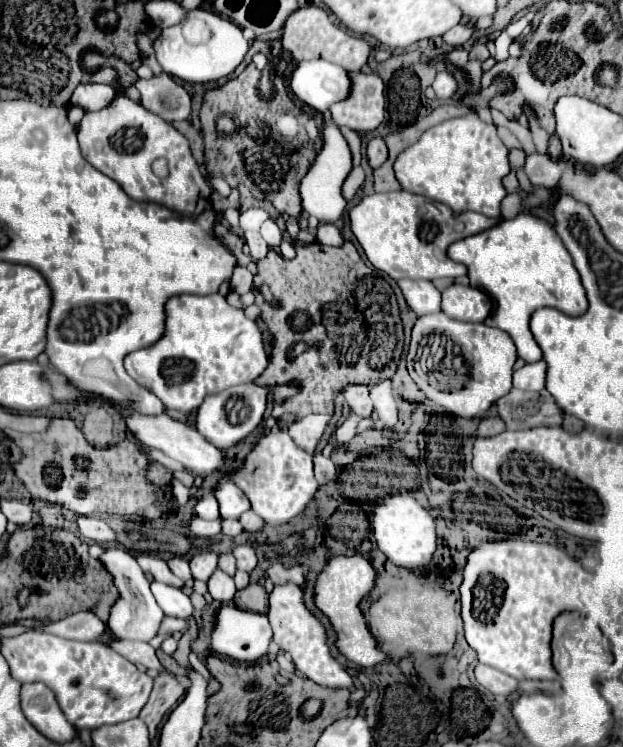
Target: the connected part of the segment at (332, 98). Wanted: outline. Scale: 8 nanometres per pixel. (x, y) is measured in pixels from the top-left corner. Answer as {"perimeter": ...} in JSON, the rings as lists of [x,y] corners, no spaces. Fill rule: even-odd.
{"perimeter":[[[303,61],[295,67],[289,87],[299,101],[319,113],[327,113],[329,105],[347,97],[349,73],[331,61]],[[341,87],[345,87],[345,95]]]}

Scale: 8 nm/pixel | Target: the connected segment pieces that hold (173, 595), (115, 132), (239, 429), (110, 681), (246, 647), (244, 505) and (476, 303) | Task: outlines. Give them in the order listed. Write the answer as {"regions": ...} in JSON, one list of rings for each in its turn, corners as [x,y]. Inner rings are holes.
{"regions":[[[[151,581],[151,593],[165,615],[179,617],[179,619],[187,619],[189,615],[193,615],[193,605],[181,589],[159,581]]],[[[117,95],[101,111],[85,113],[77,127],[77,135],[83,157],[97,171],[115,179],[133,201],[157,203],[191,219],[211,207],[211,187],[193,159],[187,139],[171,123],[159,119],[159,115],[147,111],[143,105],[127,99],[125,95]],[[161,157],[167,159],[169,165],[167,179],[159,179],[151,171],[151,163]]],[[[255,383],[249,385],[235,385],[227,391],[221,391],[217,395],[209,395],[203,405],[197,411],[195,427],[201,435],[205,435],[217,449],[225,451],[233,445],[237,445],[241,439],[245,439],[263,419],[267,403],[267,389],[259,387]]],[[[27,631],[15,637],[3,637],[1,653],[17,681],[47,683],[47,687],[57,695],[67,721],[77,731],[137,717],[153,687],[153,679],[147,673],[139,671],[131,661],[103,643],[83,643],[51,633]]],[[[231,603],[227,607],[221,607],[215,617],[215,629],[211,635],[211,649],[215,649],[219,655],[235,659],[235,661],[253,663],[267,653],[271,637],[273,637],[273,631],[269,627],[269,619],[265,615],[241,611]]],[[[231,481],[219,483],[215,487],[215,497],[219,501],[219,513],[223,519],[239,519],[243,511],[251,509],[247,497]]],[[[451,285],[441,293],[441,311],[459,321],[485,321],[491,313],[491,299],[469,285]]]]}

